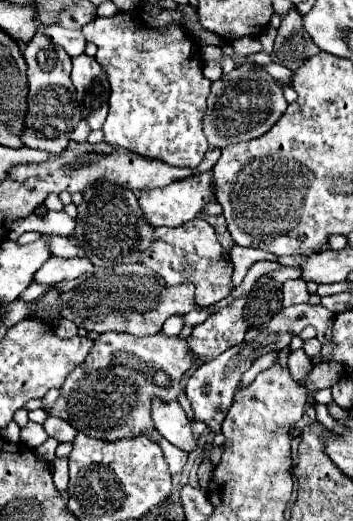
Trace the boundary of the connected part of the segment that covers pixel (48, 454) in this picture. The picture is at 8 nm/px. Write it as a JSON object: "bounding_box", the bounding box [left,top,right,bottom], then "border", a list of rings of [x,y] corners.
{"bounding_box":[35,438,59,462],"border":[[[49,438],[49,440],[47,440],[45,444],[41,444],[35,452],[37,452],[37,456],[39,456],[41,460],[53,462],[53,460],[55,460],[55,450],[57,450],[57,446],[59,446],[59,442],[53,440],[53,438]]]}

